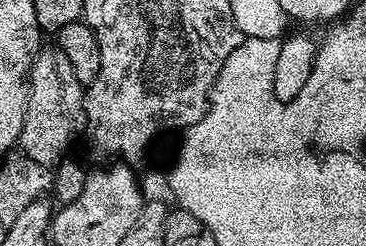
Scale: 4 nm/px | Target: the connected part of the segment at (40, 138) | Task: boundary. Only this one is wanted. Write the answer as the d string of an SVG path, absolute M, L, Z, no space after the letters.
M41 48L32 62L32 71L28 74L28 107L24 117L24 127L20 133L19 149L30 160L38 160L38 164L52 168L61 158L69 153L72 141L83 135L86 130L84 120L84 92L85 87L81 86L78 76L74 76L74 67L70 60L58 48Z

